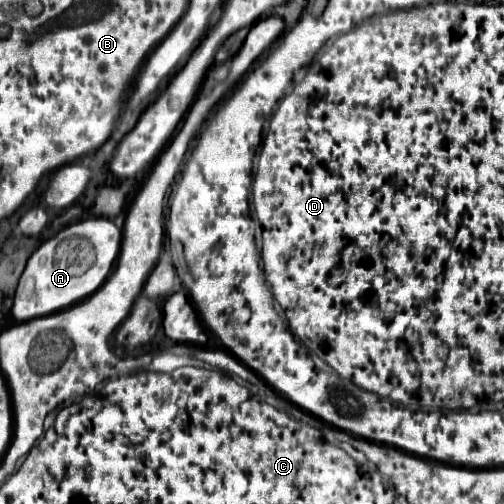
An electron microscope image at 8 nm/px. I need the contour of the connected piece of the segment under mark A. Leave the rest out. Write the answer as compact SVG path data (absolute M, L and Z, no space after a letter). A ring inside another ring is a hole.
M92 217L71 224L58 232L54 238L46 240L28 258L26 270L20 276L12 306L12 318L16 322L24 322L48 316L94 294L108 278L114 260L118 258L120 240L122 230L112 220L101 217Z

